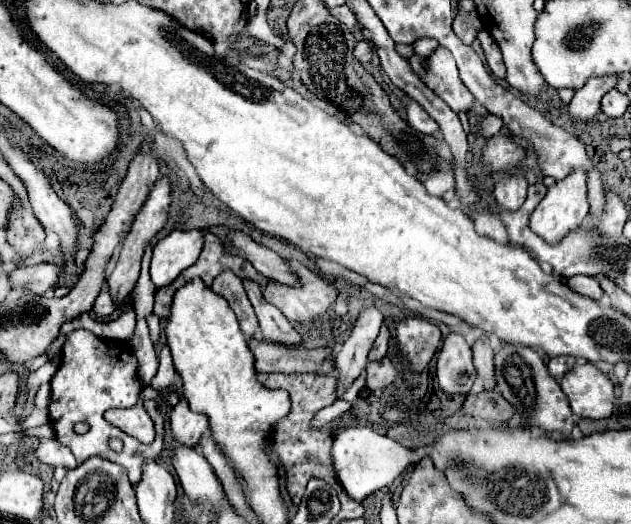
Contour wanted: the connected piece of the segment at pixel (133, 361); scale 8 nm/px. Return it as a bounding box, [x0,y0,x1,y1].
[49,329,165,485]

